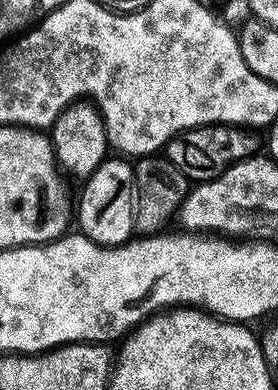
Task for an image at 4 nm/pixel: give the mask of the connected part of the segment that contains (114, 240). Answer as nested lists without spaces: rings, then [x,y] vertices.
[[[115,157],[102,163],[86,180],[83,196],[77,199],[77,227],[87,238],[102,247],[130,243],[135,229],[135,185],[137,176],[130,162]]]

